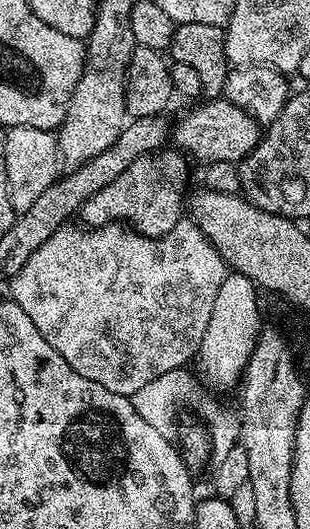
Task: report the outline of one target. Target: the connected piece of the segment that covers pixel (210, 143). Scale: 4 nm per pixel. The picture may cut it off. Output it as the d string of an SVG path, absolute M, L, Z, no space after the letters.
M209 99L204 103L206 105L197 105L187 110L178 119L177 125L175 121L171 129L172 144L177 144L174 146L194 162L201 161L202 166L216 161L240 163L261 140L262 126L251 114L226 99Z

